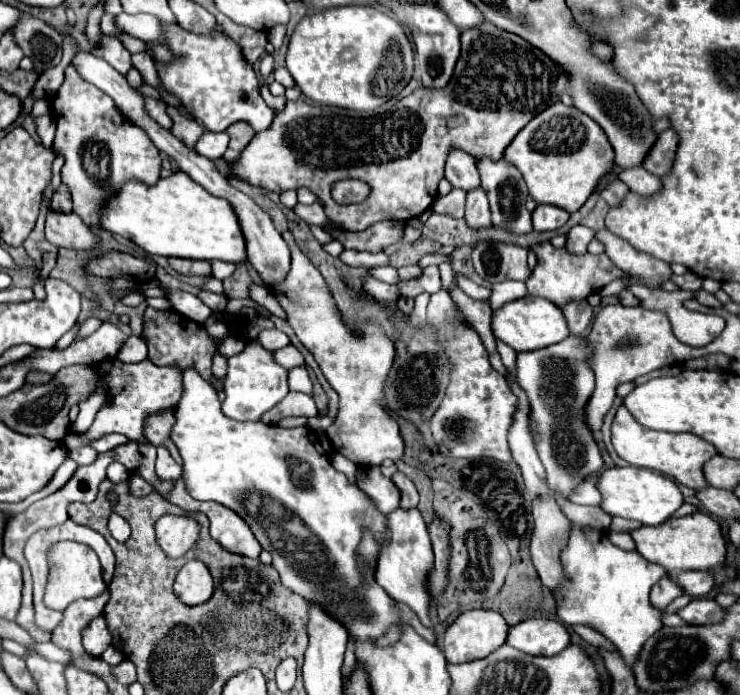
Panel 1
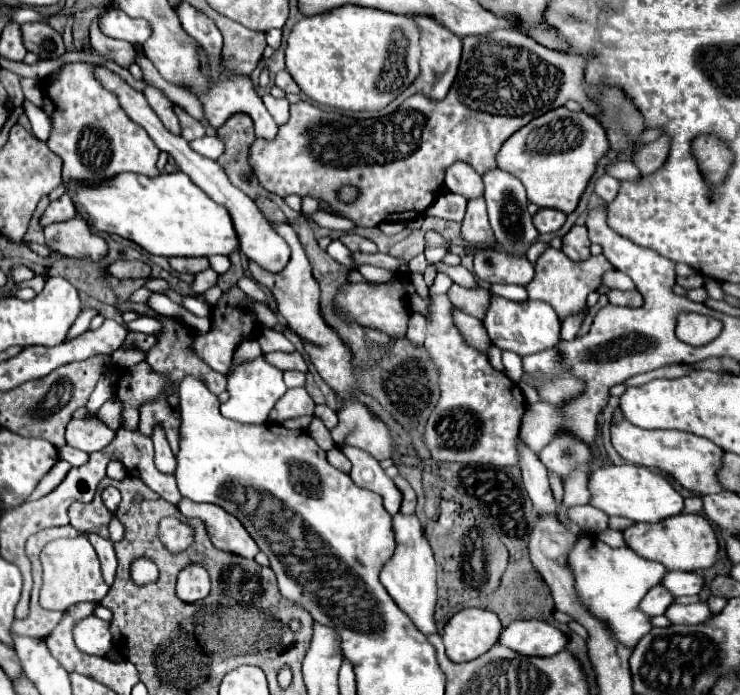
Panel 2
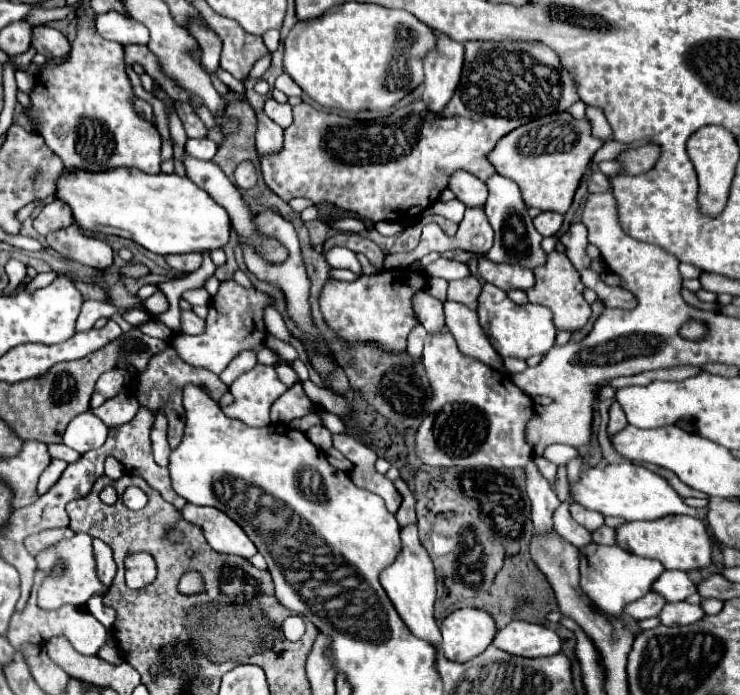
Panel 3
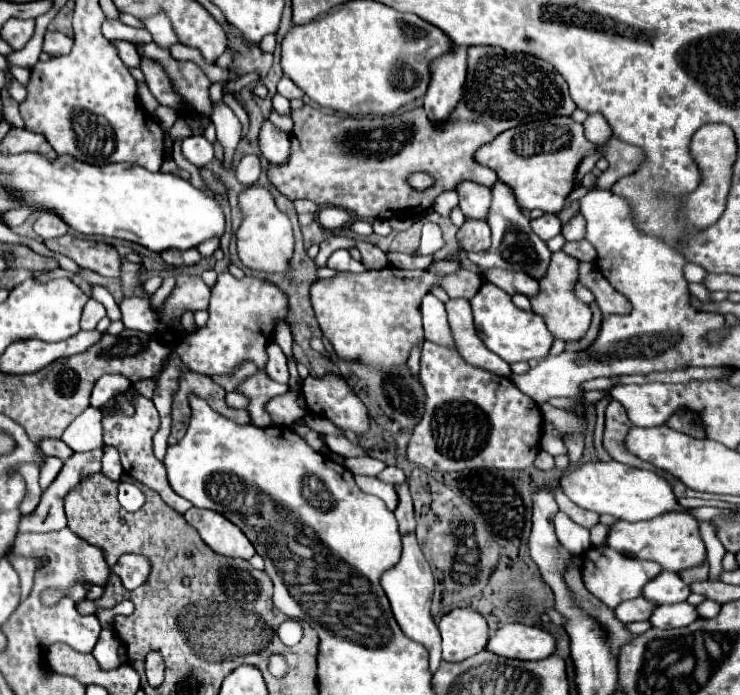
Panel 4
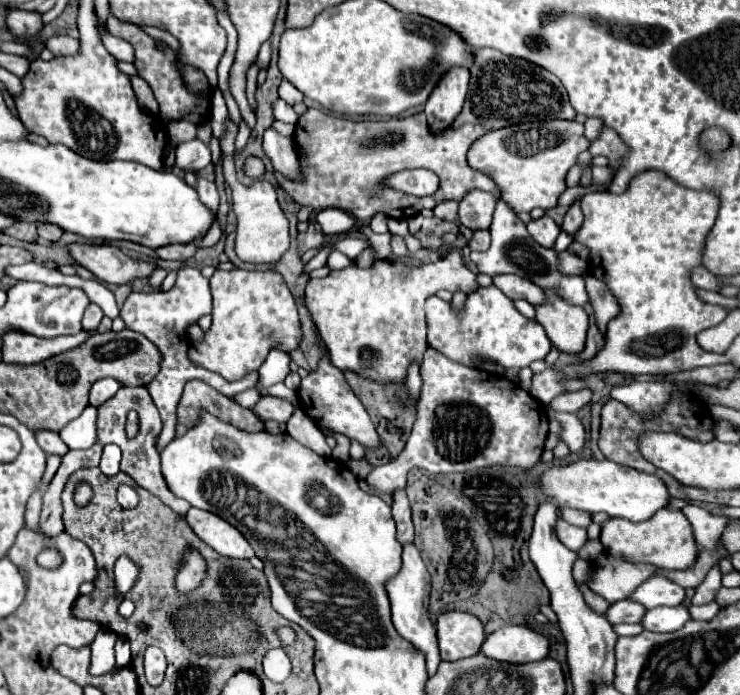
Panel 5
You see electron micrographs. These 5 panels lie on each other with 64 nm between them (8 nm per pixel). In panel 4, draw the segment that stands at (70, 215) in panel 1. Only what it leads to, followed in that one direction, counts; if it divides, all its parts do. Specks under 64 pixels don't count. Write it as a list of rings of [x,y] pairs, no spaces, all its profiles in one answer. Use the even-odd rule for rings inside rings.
[[[64,234],[60,238],[50,238],[44,244],[54,252],[60,252],[60,254],[72,258],[80,268],[94,270],[108,278],[120,276],[120,256],[106,242],[92,242],[86,238],[76,238],[76,236]]]

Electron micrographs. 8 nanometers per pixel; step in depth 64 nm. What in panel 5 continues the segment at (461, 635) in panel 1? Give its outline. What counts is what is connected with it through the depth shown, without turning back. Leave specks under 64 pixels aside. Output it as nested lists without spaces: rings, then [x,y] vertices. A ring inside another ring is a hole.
[[[444,612],[438,618],[438,642],[442,660],[462,660],[480,652],[486,638],[482,622],[468,612]]]

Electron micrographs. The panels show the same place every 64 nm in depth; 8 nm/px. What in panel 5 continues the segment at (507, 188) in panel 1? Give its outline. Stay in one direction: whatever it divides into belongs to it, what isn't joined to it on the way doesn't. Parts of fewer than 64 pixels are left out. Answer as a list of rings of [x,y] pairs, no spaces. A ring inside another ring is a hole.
[[[498,196],[496,200],[496,210],[494,218],[490,224],[490,234],[492,234],[492,246],[484,253],[472,251],[470,260],[478,266],[482,274],[494,276],[494,274],[516,274],[522,278],[530,278],[536,282],[540,288],[556,288],[558,294],[562,294],[570,304],[574,306],[584,306],[588,302],[588,292],[584,288],[582,276],[564,276],[558,272],[556,264],[556,252],[550,248],[542,248],[534,238],[530,238],[526,224],[518,218],[518,214]]]

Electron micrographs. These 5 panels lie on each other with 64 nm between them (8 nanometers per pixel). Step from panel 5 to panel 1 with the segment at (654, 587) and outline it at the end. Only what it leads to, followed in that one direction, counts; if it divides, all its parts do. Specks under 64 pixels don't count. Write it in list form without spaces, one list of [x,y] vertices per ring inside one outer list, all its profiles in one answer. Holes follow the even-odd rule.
[[[700,570],[700,572],[680,572],[678,576],[674,576],[674,580],[692,598],[708,596],[716,588],[716,580],[714,580],[714,576],[708,570]]]

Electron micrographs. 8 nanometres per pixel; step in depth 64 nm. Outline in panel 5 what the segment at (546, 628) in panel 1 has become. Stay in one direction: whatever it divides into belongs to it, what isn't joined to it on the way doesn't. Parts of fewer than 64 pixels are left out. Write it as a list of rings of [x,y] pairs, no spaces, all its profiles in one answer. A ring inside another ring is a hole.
[[[510,624],[492,632],[482,644],[482,654],[500,662],[526,664],[548,656],[550,640],[526,626]]]

